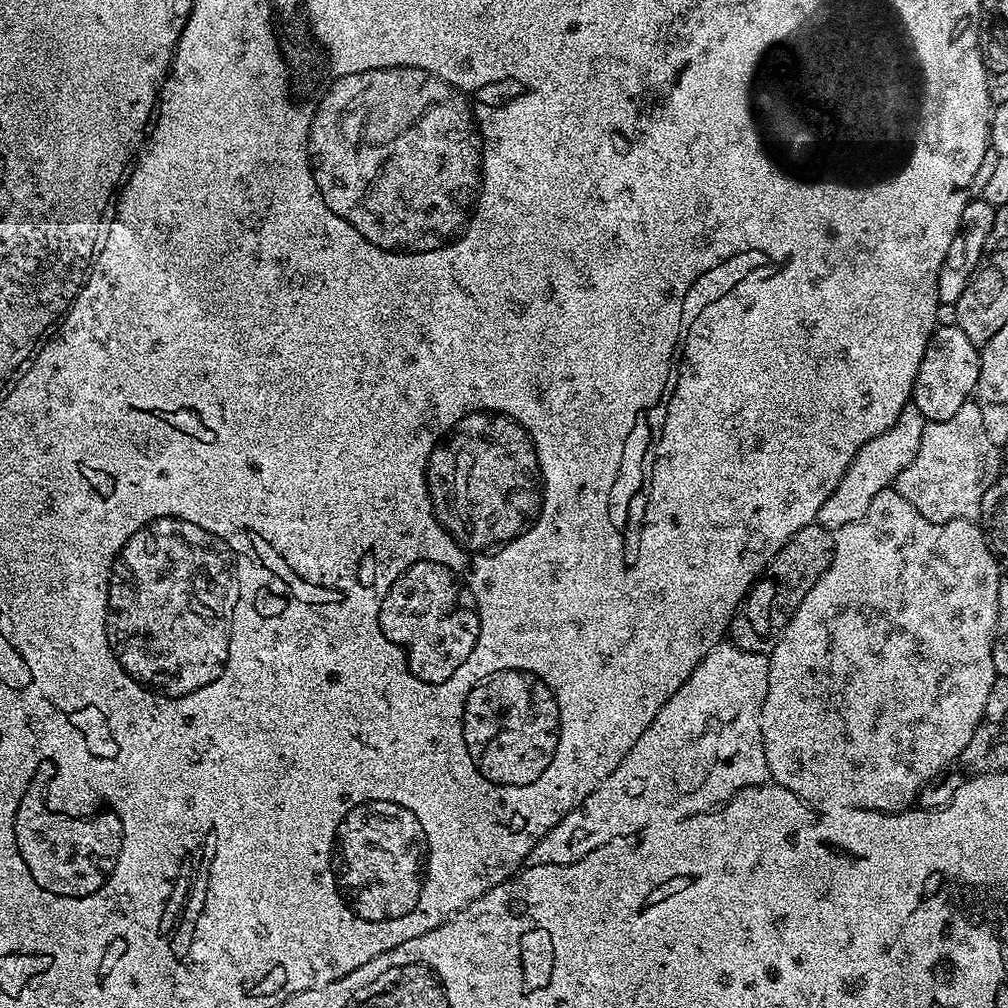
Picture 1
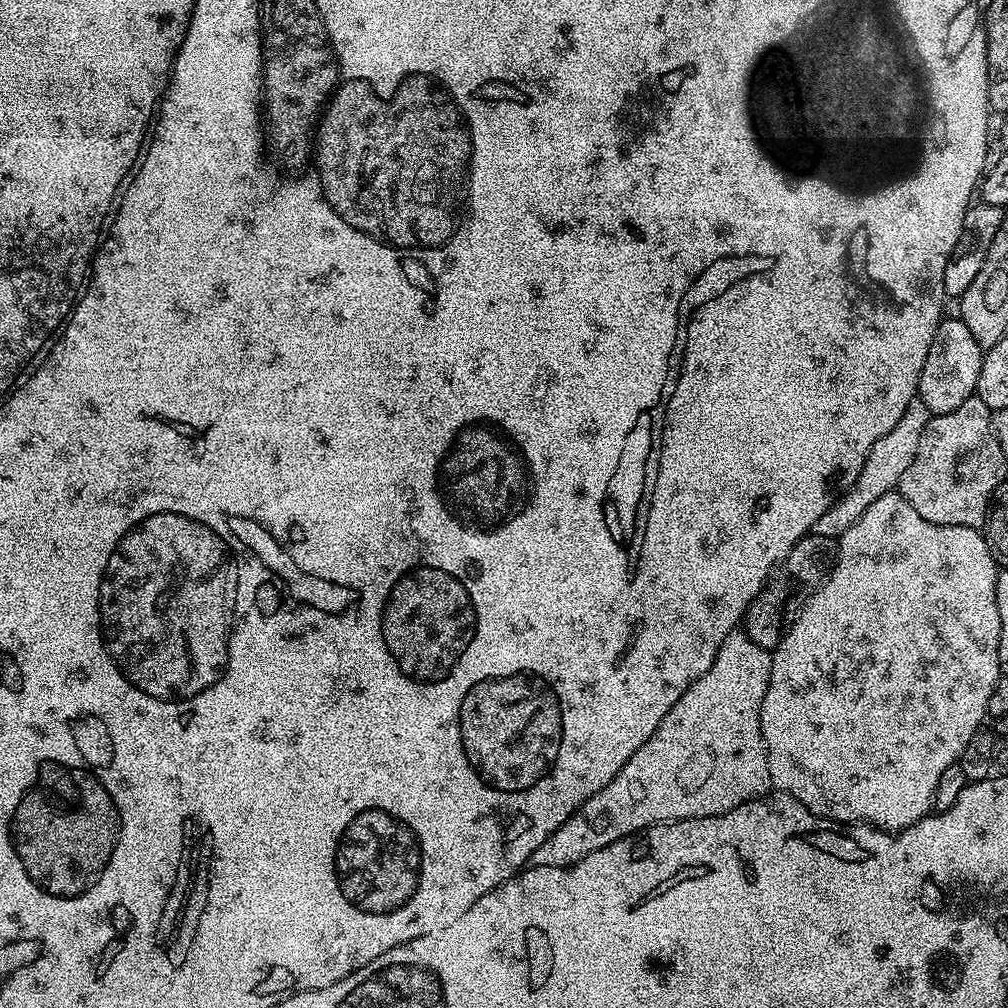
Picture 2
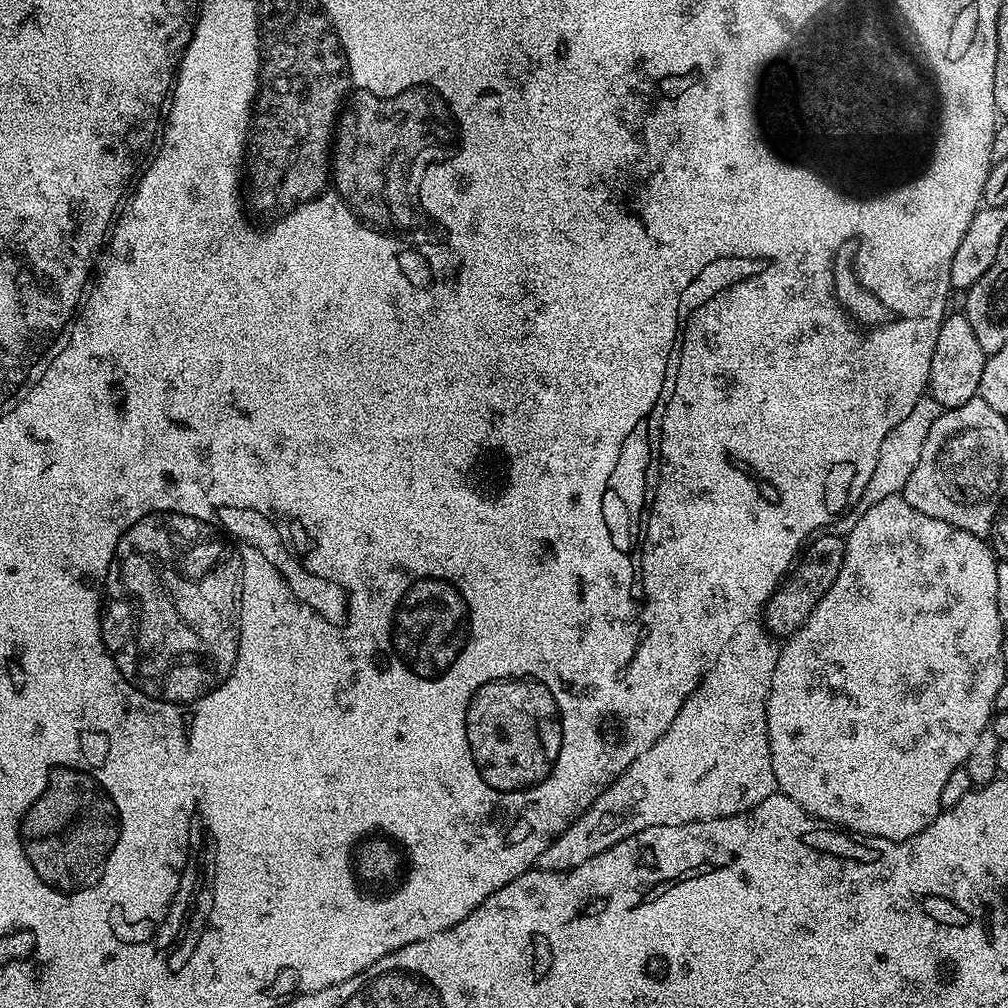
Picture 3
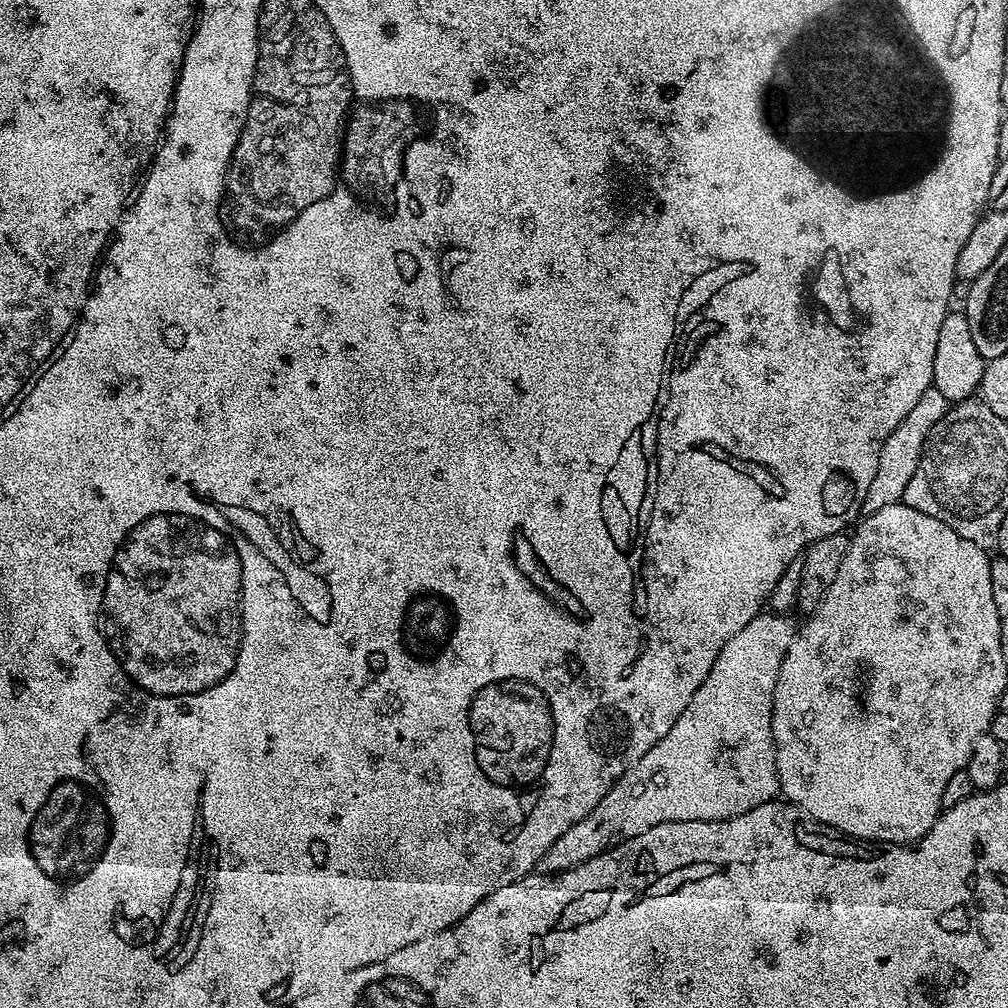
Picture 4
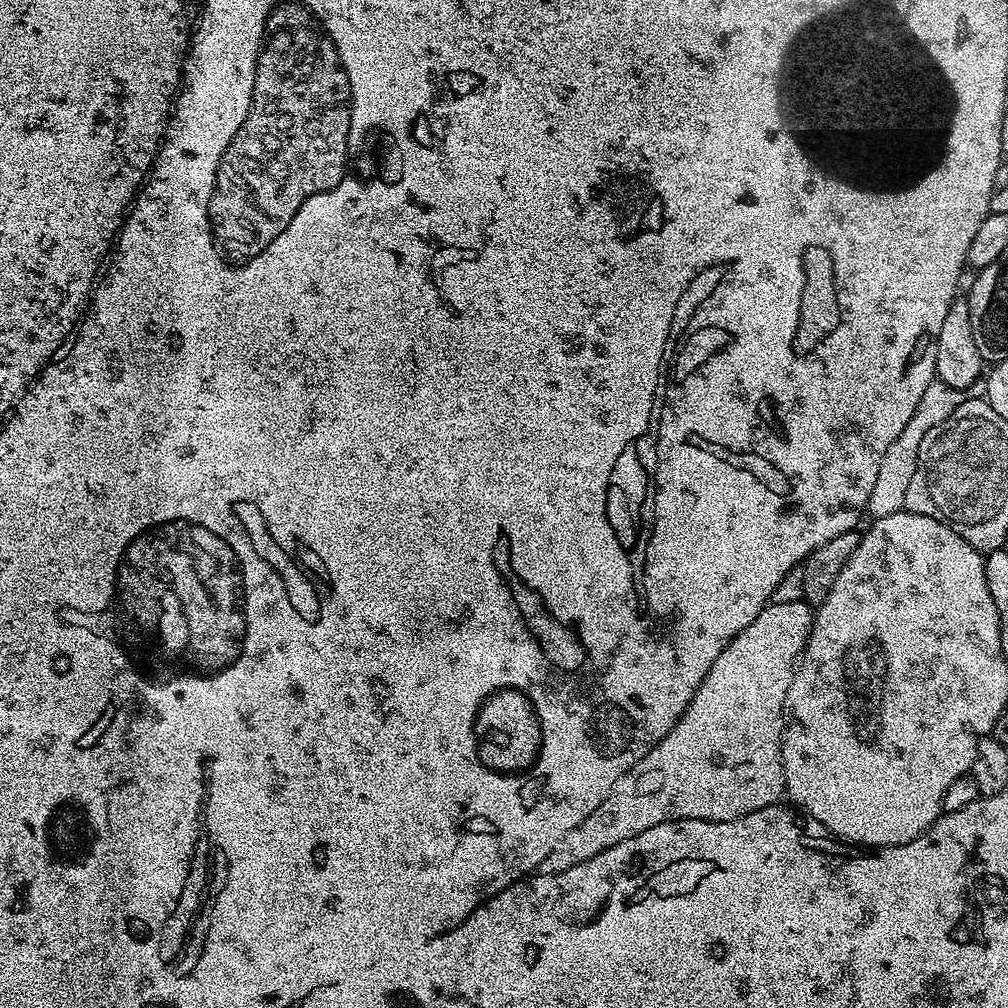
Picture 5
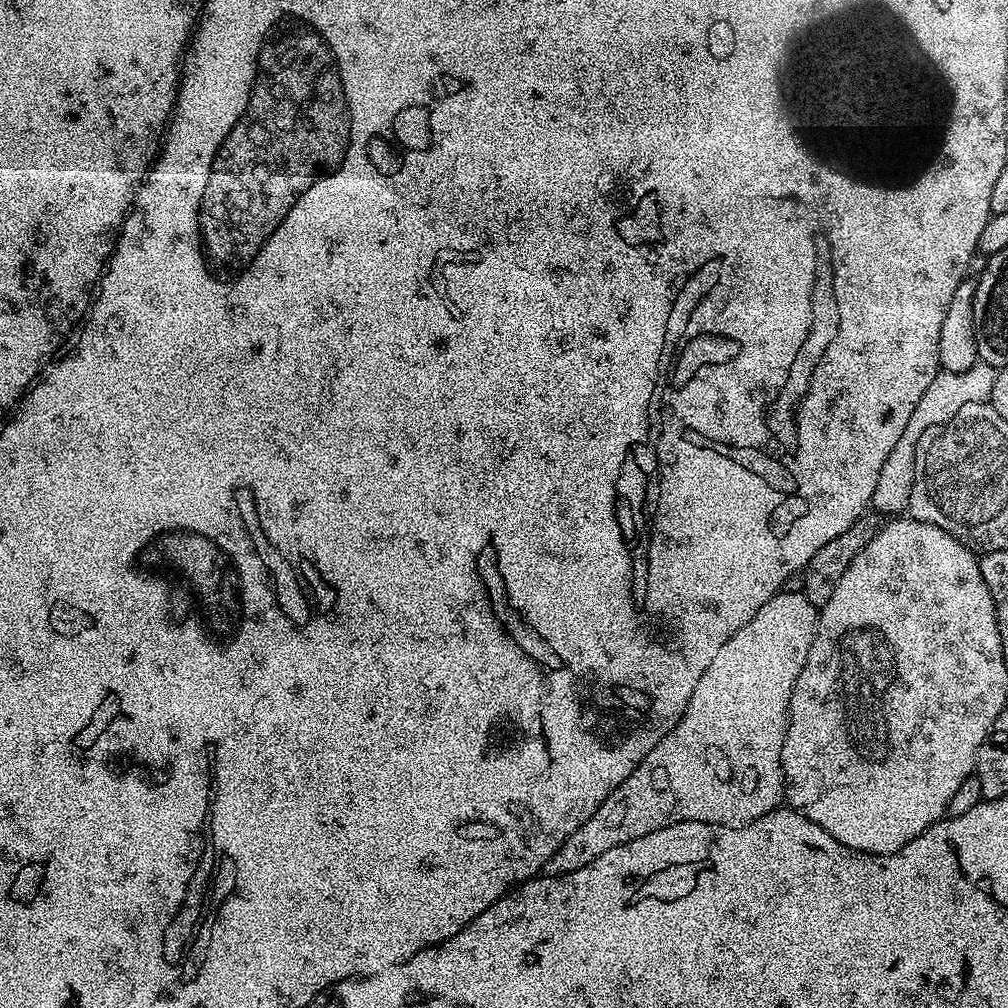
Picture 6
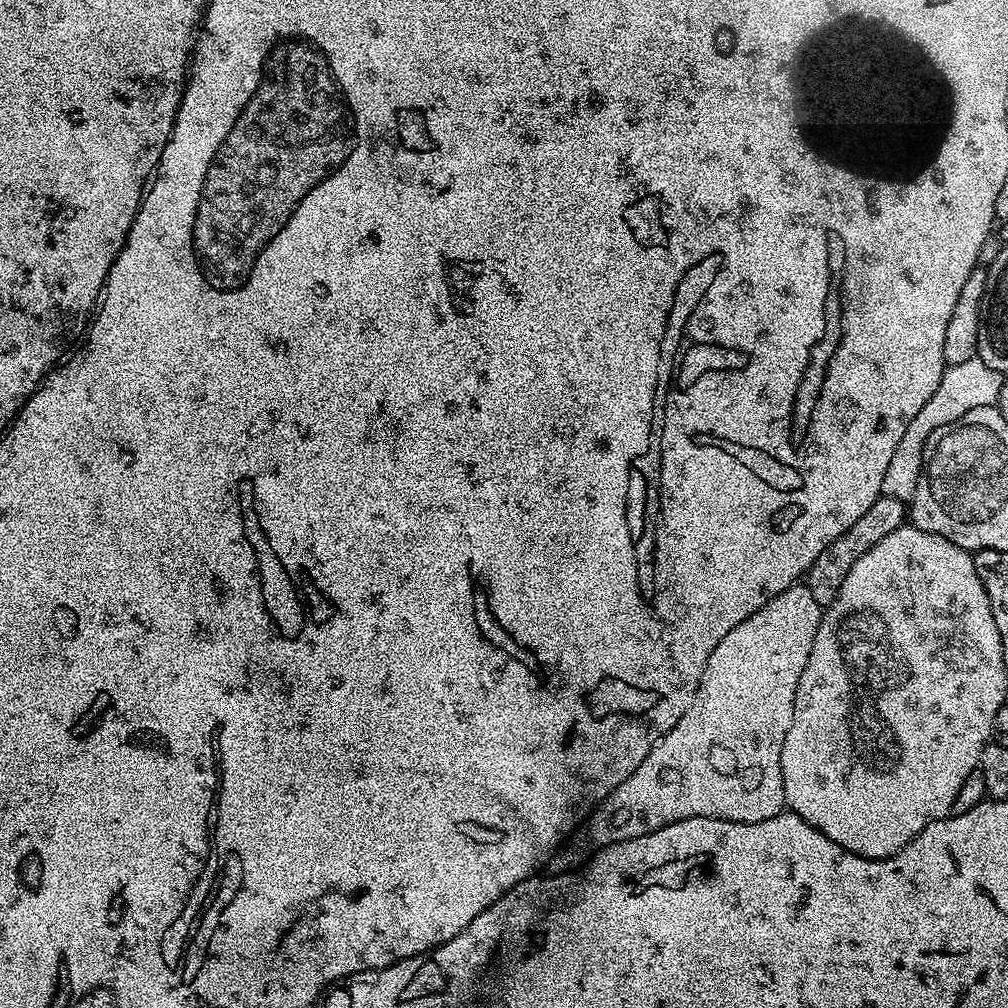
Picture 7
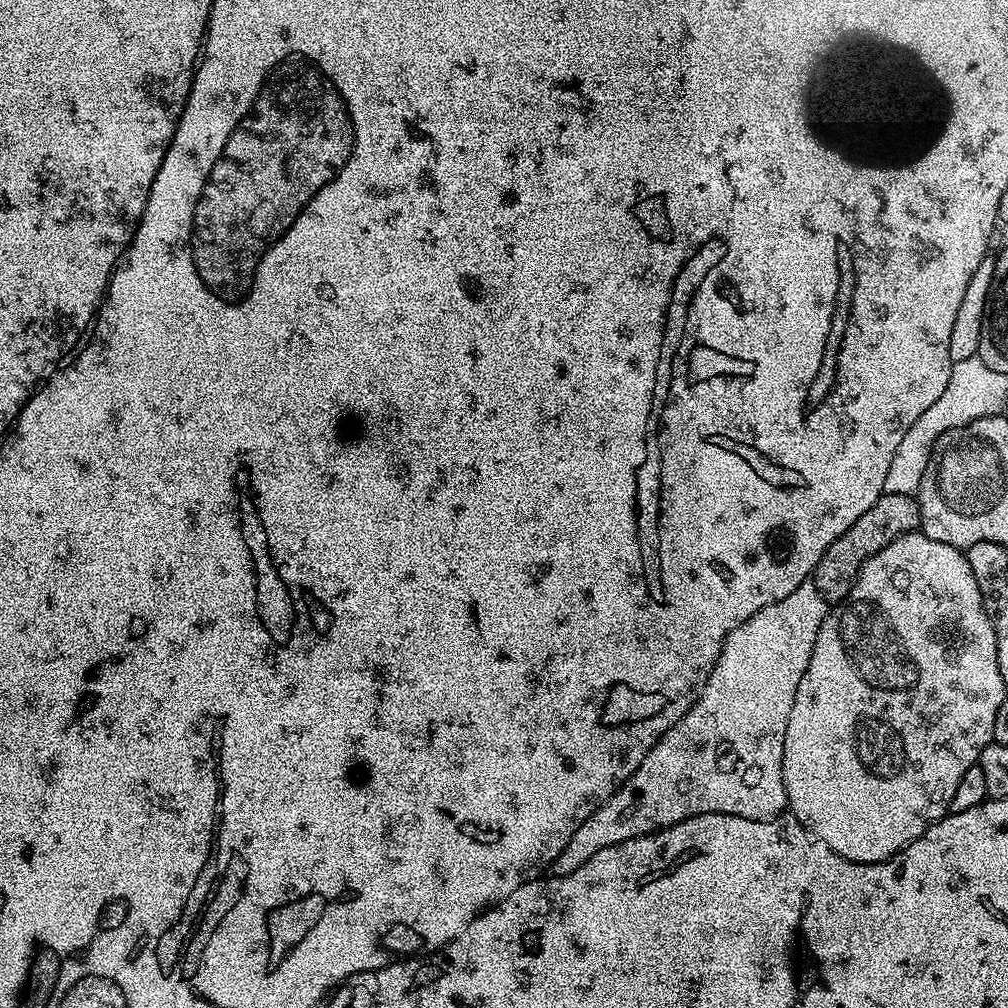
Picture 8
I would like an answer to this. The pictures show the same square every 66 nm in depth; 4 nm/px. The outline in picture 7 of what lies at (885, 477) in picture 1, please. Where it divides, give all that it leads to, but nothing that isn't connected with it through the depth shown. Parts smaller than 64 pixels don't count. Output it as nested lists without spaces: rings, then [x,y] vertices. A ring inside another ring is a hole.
[[[967,360],[957,364],[949,364],[942,374],[942,382],[938,382],[938,390],[930,394],[930,402],[914,414],[914,422],[906,426],[906,434],[902,434],[902,442],[898,442],[898,450],[894,450],[894,458],[890,458],[890,466],[886,466],[886,478],[882,482],[882,493],[890,498],[911,501],[914,490],[918,486],[918,478],[922,470],[922,450],[926,446],[926,438],[938,430],[938,426],[946,426],[962,414],[970,414],[970,410],[978,410],[978,406],[993,406],[1000,397],[1005,377],[998,370],[990,370],[986,362]]]

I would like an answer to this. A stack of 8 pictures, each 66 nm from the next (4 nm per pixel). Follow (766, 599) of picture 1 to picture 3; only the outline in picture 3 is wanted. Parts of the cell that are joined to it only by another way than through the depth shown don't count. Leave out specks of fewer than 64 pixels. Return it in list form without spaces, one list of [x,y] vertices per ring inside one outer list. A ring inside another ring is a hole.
[[[820,534],[809,539],[786,579],[773,592],[762,609],[762,623],[773,637],[793,636],[804,625],[806,618],[820,601],[820,596],[826,594],[830,586],[834,586],[834,578],[838,578],[838,570],[842,570],[843,557],[844,540],[841,537]]]

